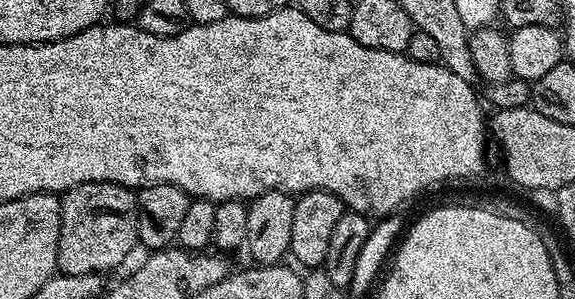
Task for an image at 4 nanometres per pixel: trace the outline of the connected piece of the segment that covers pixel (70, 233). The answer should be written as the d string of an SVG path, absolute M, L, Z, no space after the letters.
M81 183L61 196L62 220L58 246L58 271L63 275L97 275L118 267L138 242L138 197L131 188L115 183Z

